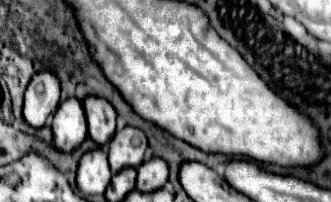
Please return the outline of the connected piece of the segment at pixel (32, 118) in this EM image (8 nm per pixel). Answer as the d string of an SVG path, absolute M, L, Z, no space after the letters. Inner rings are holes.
M40 72L32 78L24 94L24 120L32 128L42 128L48 116L56 112L60 100L58 78L50 72Z

